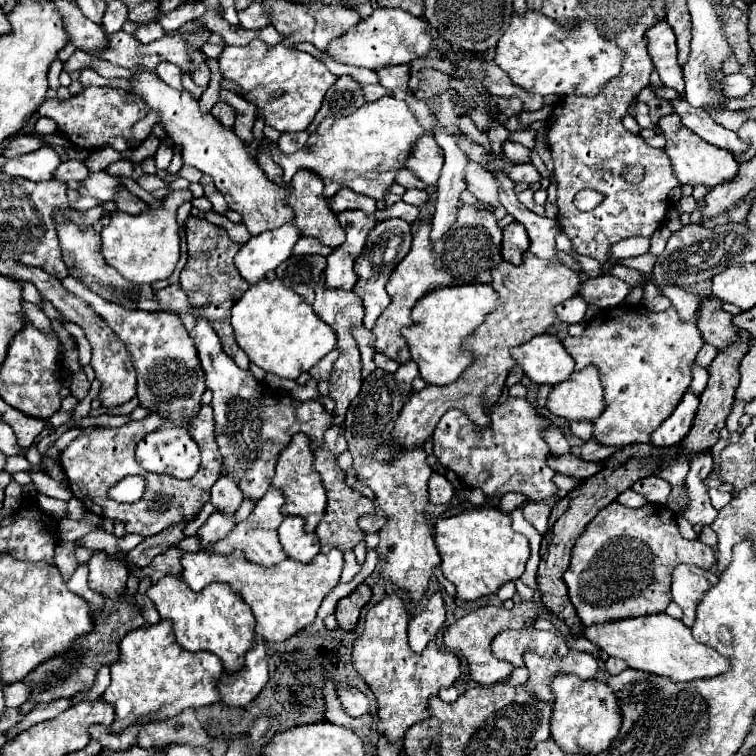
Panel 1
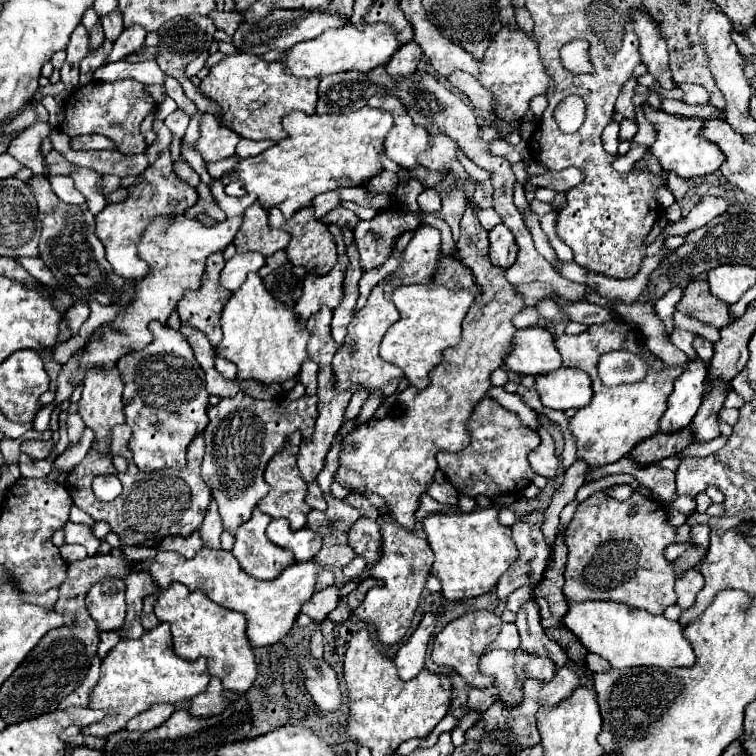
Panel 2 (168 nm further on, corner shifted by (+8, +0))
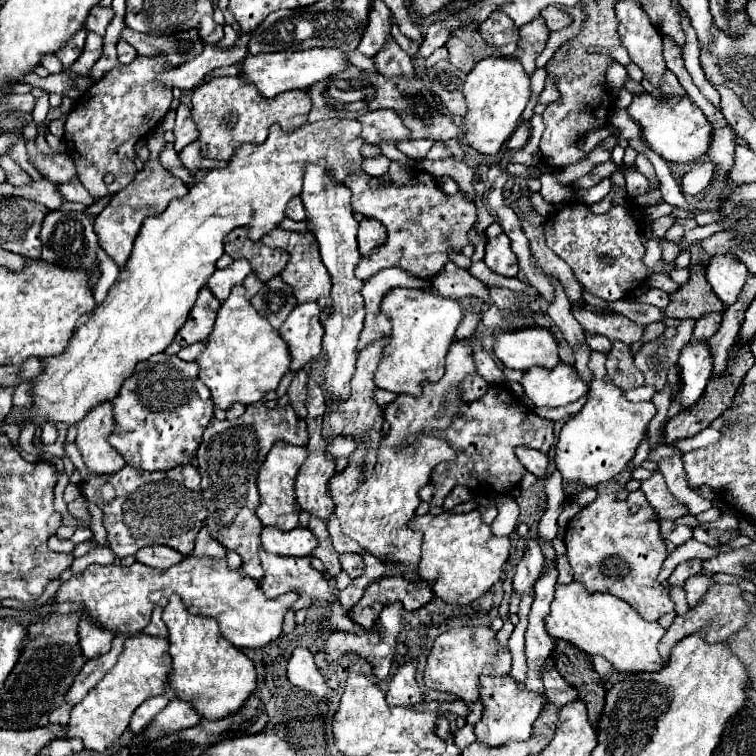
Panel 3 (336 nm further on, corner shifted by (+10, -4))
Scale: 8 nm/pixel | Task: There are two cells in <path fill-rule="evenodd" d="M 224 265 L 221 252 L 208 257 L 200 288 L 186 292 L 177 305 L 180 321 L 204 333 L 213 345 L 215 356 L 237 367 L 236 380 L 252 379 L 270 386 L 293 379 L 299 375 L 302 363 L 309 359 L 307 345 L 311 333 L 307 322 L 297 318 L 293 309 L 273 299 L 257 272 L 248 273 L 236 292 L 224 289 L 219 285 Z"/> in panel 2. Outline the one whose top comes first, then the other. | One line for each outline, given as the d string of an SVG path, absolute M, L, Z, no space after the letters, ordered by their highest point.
M221 252L208 257L200 288L186 292L177 305L182 324L191 325L193 329L204 333L213 346L218 345L222 339L222 308L231 297L231 292L219 285L219 276L224 265L225 260Z
M257 272L248 273L247 279L241 287L231 293L230 300L222 308L220 326L223 331L222 339L218 345L213 346L216 357L231 361L237 367L236 380L257 381L262 385L284 383L299 375L302 363L309 359L307 345L311 333L307 329L307 322L297 318L293 309L286 307L273 299L263 285L263 278Z

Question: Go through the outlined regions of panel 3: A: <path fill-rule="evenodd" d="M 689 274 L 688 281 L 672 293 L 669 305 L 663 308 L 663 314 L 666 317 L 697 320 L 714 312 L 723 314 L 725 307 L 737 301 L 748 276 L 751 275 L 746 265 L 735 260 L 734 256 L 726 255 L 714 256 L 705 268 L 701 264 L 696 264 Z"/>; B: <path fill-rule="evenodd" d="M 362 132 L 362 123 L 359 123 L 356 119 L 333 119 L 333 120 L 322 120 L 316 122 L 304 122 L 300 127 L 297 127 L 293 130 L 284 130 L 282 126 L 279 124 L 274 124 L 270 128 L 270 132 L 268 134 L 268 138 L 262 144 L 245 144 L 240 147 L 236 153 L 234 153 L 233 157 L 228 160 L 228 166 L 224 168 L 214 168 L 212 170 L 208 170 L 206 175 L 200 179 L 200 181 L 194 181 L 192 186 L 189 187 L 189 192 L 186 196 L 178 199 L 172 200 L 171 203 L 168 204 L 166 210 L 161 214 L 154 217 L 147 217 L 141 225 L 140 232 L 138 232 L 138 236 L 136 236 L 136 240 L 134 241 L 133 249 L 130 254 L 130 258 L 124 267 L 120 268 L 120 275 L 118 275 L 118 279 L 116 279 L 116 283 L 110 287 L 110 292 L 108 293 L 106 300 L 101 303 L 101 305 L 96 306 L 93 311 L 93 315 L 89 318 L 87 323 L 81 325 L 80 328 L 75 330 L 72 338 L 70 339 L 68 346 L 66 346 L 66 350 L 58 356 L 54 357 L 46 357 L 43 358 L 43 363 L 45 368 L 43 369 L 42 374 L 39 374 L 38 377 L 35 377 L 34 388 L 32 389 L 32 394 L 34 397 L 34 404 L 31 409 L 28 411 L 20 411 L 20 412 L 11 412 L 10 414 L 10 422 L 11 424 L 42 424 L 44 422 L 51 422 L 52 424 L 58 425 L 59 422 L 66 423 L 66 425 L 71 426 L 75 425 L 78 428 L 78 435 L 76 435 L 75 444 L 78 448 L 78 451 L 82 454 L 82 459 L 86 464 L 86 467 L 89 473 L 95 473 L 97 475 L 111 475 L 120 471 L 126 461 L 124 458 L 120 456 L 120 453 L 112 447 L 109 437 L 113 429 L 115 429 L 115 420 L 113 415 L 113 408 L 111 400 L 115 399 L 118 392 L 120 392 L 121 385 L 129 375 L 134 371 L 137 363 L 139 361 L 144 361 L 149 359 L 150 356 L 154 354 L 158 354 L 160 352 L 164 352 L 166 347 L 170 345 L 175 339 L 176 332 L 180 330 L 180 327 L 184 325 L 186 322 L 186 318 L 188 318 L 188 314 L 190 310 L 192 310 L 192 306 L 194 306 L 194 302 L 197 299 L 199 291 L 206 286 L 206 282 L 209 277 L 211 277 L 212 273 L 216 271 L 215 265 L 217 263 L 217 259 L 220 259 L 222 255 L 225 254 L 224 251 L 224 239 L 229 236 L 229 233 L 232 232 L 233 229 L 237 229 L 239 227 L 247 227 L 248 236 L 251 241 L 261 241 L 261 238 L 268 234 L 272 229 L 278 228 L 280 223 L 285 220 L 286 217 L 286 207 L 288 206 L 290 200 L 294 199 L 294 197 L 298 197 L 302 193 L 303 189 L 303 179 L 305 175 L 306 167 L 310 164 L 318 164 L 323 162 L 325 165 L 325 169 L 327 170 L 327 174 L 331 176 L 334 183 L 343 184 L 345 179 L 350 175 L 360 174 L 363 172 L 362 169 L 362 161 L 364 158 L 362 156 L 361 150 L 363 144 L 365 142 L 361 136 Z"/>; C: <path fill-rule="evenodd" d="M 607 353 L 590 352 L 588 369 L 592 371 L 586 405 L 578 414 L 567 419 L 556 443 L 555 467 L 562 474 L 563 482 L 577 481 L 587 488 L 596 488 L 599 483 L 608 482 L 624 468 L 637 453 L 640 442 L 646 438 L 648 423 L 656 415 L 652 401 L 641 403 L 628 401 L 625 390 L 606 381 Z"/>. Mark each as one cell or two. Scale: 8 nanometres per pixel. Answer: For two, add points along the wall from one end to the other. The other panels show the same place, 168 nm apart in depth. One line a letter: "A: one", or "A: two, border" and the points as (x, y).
A: two, border (705, 268), (705, 280), (715, 296), (725, 306)
B: two, border (110, 401), (107, 400), (96, 404), (74, 424)
C: one

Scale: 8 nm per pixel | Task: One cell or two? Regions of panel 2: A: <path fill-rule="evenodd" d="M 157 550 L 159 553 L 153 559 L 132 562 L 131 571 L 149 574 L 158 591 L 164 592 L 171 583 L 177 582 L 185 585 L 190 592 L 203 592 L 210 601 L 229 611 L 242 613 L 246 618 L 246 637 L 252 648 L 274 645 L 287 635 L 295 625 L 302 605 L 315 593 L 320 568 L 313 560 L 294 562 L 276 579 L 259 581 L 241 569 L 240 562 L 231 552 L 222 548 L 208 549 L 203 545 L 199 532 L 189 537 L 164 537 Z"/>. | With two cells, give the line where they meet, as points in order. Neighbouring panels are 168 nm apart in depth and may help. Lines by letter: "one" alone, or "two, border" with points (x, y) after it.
A: two, border (205, 546), (191, 558), (181, 556), (172, 550), (161, 550), (159, 552)

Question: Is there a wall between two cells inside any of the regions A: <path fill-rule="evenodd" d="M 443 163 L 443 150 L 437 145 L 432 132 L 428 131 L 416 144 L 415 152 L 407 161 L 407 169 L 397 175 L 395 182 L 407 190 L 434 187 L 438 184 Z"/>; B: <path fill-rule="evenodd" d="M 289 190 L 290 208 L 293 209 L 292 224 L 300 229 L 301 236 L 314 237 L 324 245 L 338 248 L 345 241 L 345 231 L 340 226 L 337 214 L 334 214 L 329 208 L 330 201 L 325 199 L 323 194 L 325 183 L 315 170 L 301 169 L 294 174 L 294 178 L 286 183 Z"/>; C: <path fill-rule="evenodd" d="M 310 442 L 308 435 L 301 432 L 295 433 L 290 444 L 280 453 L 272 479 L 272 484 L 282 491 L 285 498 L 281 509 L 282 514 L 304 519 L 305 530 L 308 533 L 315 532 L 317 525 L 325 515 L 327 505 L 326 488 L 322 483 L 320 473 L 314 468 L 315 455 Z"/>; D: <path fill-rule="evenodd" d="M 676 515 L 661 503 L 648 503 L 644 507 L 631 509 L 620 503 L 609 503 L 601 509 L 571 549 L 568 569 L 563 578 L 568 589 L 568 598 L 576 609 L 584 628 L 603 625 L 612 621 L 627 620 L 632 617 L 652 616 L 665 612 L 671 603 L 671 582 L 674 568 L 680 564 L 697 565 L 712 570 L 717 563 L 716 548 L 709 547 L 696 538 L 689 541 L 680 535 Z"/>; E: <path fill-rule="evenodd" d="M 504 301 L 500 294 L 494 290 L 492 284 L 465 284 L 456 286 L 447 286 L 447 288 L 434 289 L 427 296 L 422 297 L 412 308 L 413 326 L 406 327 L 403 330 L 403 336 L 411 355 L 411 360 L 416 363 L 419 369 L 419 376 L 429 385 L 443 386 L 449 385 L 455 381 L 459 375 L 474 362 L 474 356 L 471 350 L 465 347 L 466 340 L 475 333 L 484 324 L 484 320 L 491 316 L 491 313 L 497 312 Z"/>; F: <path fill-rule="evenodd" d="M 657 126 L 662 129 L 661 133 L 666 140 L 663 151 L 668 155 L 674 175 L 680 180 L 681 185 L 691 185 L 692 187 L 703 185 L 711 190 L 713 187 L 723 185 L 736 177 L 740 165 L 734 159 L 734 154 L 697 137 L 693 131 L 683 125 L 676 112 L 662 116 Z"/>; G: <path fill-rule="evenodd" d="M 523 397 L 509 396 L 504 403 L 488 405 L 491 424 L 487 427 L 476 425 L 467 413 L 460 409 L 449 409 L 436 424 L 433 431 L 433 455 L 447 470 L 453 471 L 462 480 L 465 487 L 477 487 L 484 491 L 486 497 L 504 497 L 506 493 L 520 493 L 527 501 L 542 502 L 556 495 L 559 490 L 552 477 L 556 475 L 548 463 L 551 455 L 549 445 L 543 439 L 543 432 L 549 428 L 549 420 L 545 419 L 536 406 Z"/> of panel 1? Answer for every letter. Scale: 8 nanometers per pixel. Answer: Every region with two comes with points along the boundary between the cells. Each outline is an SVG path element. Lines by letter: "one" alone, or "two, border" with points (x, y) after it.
A: two, border (407, 169), (417, 176), (427, 185)
B: one
C: one
D: one
E: one
F: one
G: one

